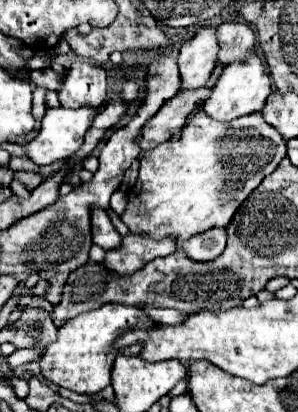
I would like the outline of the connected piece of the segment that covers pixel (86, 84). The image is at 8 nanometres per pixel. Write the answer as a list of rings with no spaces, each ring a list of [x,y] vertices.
[[[76,60],[66,72],[66,80],[58,92],[64,108],[102,108],[106,102],[106,72],[84,60]]]

